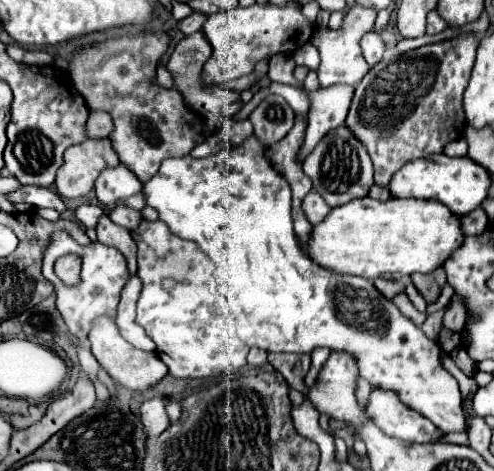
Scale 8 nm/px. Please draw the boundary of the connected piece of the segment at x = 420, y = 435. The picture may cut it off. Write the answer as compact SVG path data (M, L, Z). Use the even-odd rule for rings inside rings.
M374 389L368 397L368 415L386 435L408 443L430 443L442 435L432 421L406 407L394 391Z

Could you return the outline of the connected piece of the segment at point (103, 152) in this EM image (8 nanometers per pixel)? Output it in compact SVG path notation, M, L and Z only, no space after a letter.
M86 139L66 149L64 165L56 175L56 191L64 199L80 199L94 189L94 181L104 169L118 165L110 139Z

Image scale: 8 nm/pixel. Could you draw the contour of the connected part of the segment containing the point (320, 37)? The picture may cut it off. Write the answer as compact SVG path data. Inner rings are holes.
M354 5L350 9L350 13L344 17L344 25L338 31L330 31L330 29L316 29L314 35L310 37L310 43L316 45L318 53L320 53L320 65L318 65L318 79L322 87L332 87L332 85L358 85L358 81L362 81L362 77L368 73L368 65L362 57L360 51L360 37L370 31L374 27L374 19L376 13L372 9L364 9Z

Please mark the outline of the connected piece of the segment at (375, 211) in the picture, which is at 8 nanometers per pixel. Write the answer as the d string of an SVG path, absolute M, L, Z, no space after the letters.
M364 197L334 207L326 221L312 229L306 253L318 265L334 269L336 273L358 275L372 281L378 277L398 280L412 273L432 273L462 243L460 217L450 213L444 203L434 199L376 201Z

